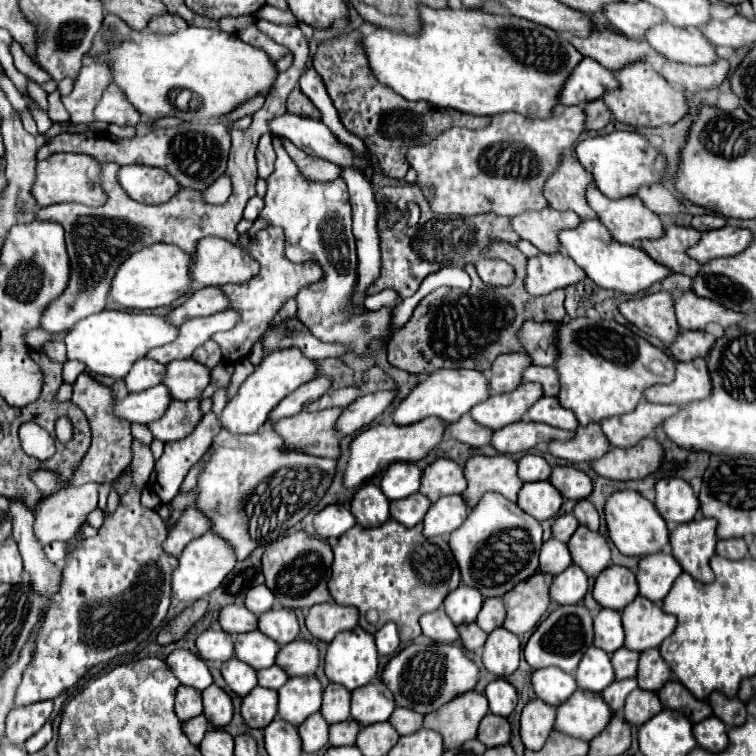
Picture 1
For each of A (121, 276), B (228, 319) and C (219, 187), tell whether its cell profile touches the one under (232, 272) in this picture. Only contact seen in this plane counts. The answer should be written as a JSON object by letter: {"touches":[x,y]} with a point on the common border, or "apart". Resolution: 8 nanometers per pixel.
{"A":{"touches":[190,270]},"B":"apart","C":"apart"}

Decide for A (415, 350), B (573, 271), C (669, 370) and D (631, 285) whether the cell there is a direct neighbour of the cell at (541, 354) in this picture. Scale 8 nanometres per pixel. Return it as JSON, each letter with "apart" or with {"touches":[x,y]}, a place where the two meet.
{"A":{"touches":[535,321]},"B":"apart","C":{"touches":[557,344]},"D":"apart"}

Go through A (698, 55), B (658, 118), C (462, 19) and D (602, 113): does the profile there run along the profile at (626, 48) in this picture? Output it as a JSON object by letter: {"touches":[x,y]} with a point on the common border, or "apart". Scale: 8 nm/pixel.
{"A":{"touches":[651,46]},"B":{"touches":[627,65]},"C":{"touches":[575,47]},"D":"apart"}

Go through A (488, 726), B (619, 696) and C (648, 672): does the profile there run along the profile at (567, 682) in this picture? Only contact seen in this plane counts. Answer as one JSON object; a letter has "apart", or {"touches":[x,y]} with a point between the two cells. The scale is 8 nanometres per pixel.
{"A":"apart","B":"apart","C":"apart"}

